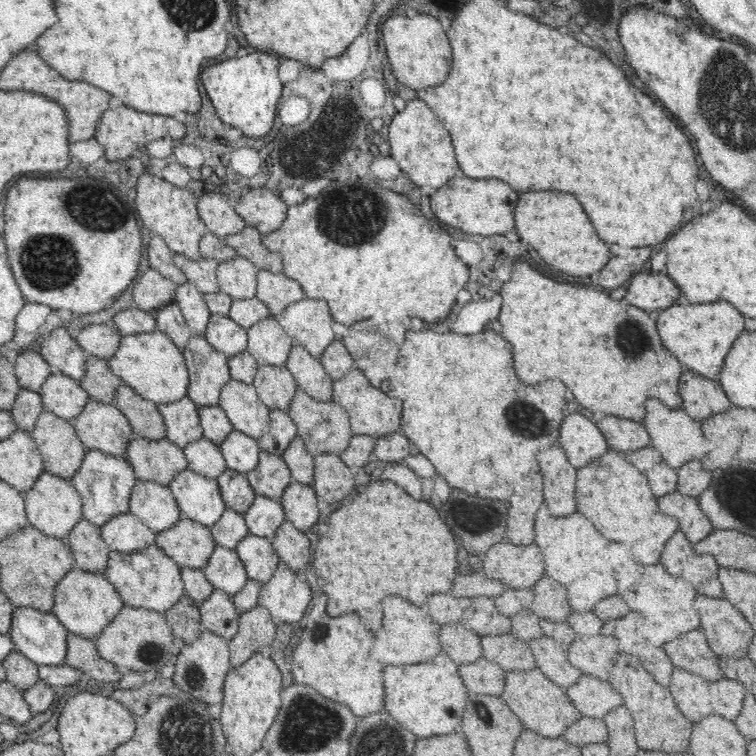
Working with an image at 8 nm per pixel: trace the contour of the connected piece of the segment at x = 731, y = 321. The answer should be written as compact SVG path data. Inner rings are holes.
M728 301L708 304L676 305L662 309L658 314L659 336L663 346L676 357L685 370L709 379L718 379L724 359L730 353L736 338L745 331L744 315Z

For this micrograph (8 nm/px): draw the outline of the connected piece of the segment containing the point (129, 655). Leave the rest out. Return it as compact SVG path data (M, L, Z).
M125 604L122 606L122 610L112 618L112 622L102 630L102 634L94 639L94 645L98 649L98 655L108 662L122 666L122 668L140 670L140 668L148 666L148 662L144 662L144 658L142 658L142 650L144 648L152 648L152 652L160 650L170 640L172 640L172 629L170 629L165 615L155 610L134 608Z

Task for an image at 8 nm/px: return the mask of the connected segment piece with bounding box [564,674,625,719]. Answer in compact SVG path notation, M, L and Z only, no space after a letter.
M580 676L579 682L564 690L584 717L603 719L616 706L625 705L621 694L596 676Z

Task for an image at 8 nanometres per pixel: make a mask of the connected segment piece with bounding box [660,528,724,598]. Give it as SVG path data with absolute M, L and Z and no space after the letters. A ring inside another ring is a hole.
M679 528L666 540L660 554L664 568L668 573L692 583L697 594L722 598L724 589L718 579L720 566L716 559L707 553L698 552L684 536Z

